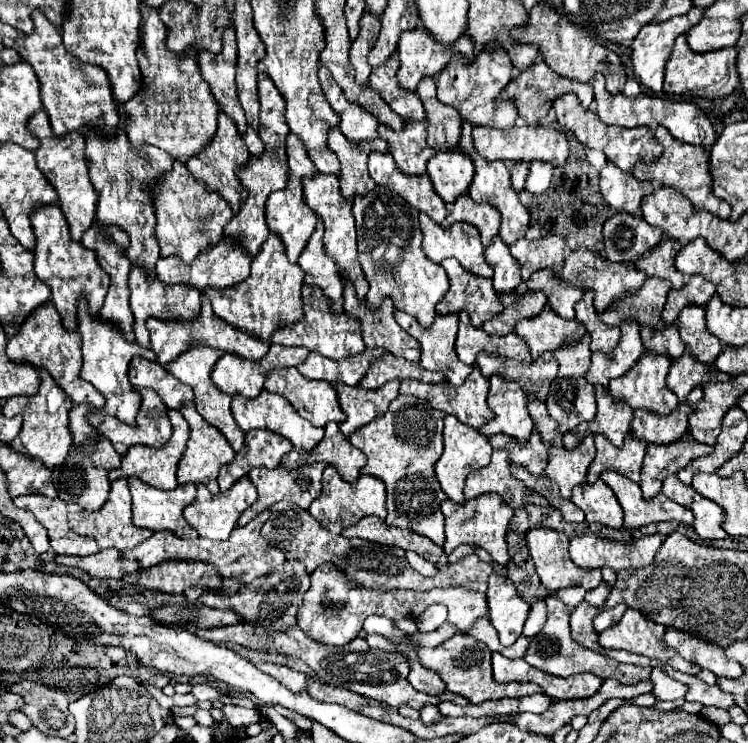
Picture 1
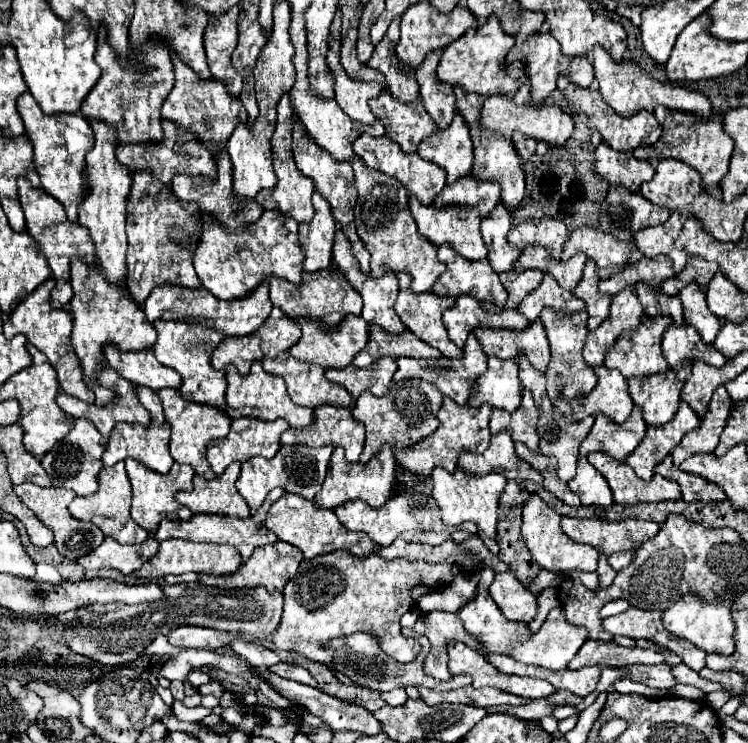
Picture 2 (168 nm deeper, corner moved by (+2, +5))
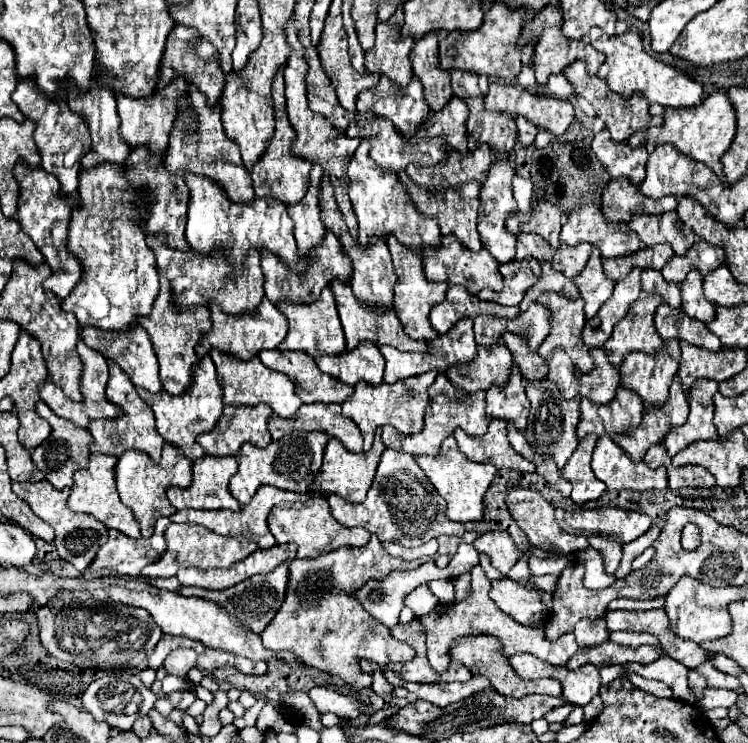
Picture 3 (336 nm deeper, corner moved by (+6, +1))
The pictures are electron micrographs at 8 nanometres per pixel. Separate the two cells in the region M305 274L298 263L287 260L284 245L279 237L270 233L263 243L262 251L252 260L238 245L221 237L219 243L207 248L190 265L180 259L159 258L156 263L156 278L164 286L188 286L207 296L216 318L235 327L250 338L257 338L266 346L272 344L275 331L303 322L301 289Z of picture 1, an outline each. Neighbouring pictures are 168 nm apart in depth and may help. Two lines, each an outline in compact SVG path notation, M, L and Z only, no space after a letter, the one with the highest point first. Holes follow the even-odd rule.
M272 232L263 243L262 251L252 259L249 277L243 283L226 290L206 290L206 296L216 318L270 346L275 331L303 322L301 289L304 287L304 277L298 263L288 262L283 243Z
M221 237L219 243L207 248L202 254L195 258L190 265L180 262L180 259L159 258L156 263L156 278L164 286L188 286L199 291L200 296L206 296L206 290L226 290L229 287L238 286L243 283L250 274L252 260L238 245L233 245Z

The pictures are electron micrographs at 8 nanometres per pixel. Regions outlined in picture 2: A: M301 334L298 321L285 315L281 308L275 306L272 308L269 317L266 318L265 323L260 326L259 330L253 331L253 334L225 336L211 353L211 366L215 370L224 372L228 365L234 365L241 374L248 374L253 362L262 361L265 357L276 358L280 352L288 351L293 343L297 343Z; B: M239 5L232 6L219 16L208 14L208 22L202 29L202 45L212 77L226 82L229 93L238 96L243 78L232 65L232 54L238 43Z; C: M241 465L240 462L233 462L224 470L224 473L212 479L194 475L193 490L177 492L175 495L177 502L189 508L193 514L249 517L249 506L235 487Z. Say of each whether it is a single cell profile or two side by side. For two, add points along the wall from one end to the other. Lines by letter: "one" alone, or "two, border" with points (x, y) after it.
A: one
B: one
C: one

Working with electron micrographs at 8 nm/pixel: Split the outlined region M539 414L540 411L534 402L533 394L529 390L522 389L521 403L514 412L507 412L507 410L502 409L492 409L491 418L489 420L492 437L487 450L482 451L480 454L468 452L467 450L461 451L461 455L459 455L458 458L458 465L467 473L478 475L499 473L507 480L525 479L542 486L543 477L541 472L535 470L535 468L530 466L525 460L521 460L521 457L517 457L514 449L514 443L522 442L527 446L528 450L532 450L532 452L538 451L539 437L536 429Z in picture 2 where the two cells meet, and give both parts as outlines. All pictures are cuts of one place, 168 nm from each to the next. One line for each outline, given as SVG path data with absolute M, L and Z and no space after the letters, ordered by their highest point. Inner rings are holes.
M522 389L521 403L514 412L492 409L489 420L491 434L507 430L511 433L514 443L522 442L528 450L537 452L539 437L536 429L539 414L533 394L529 390Z
M507 430L492 434L490 445L480 454L467 450L461 451L458 465L471 474L499 473L507 480L525 479L539 486L543 485L541 472L535 470L525 460L521 460L521 457L517 457L514 440Z

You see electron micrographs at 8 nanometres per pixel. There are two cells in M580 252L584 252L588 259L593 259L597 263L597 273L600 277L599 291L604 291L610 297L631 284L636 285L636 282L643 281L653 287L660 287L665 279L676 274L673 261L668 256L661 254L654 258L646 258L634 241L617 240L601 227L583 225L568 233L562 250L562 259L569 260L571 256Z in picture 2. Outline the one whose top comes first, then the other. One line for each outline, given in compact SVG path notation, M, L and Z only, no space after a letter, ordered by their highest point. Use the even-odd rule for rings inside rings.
M583 225L567 235L562 250L562 259L584 252L588 259L597 263L600 279L609 278L622 267L638 262L644 255L634 241L623 242L608 234L601 227Z
M661 254L654 258L641 258L634 264L622 267L621 271L610 275L609 278L600 279L599 291L612 297L636 282L645 282L653 287L660 287L667 278L676 274L673 261Z

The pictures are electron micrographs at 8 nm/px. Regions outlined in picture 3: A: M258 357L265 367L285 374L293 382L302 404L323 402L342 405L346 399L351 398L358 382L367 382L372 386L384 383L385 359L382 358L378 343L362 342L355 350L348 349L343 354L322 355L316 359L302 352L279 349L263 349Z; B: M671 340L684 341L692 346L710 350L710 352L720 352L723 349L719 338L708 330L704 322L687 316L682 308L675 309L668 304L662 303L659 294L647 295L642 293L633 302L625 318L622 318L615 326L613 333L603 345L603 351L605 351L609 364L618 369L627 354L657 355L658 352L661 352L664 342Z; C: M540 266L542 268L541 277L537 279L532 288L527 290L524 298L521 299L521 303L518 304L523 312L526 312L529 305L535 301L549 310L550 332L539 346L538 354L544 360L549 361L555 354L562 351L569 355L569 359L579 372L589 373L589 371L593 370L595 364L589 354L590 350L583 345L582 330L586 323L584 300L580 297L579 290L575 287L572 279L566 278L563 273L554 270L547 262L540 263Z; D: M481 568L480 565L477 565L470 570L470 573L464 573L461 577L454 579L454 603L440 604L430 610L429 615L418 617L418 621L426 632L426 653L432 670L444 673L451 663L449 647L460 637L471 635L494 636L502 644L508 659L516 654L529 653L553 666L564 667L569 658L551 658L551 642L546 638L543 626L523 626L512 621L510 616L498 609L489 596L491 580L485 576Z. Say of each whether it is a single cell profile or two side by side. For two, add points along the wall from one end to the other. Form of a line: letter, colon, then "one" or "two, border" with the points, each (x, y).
A: two, border (315, 359), (316, 365), (322, 371), (344, 383), (354, 386)
B: two, border (662, 303), (654, 312), (653, 325), (656, 333), (664, 341)
C: two, border (579, 297), (570, 298), (564, 294), (550, 291), (542, 293), (536, 300)
D: two, border (470, 573), (469, 594), (466, 598), (454, 603)

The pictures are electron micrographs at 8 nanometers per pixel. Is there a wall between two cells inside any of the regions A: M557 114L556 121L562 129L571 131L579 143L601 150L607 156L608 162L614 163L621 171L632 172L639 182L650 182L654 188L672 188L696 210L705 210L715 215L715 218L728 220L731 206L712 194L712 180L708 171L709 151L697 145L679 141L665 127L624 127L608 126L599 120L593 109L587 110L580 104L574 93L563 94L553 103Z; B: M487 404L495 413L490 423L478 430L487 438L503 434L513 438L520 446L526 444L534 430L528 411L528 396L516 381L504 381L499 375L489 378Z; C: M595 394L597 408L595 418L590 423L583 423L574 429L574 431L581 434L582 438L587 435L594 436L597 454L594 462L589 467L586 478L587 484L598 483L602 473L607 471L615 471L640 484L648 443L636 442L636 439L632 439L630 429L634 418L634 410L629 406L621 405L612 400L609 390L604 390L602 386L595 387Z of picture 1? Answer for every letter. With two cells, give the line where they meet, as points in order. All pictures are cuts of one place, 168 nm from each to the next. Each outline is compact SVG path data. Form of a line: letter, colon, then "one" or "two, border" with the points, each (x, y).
A: two, border (654, 129), (654, 136), (662, 147), (661, 154), (651, 162), (639, 162), (632, 171)
B: one
C: two, border (630, 432), (625, 437), (621, 447), (615, 446), (602, 434), (594, 436)

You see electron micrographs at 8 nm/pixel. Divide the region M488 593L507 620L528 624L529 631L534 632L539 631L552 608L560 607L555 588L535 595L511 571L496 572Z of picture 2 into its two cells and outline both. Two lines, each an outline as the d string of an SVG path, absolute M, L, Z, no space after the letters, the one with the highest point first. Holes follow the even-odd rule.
M511 571L496 572L488 593L510 622L529 625L537 616L539 596L523 586Z
M543 589L539 595L538 613L533 621L528 625L529 631L539 631L539 628L541 628L541 625L545 623L549 612L551 612L554 607L560 607L556 589Z

